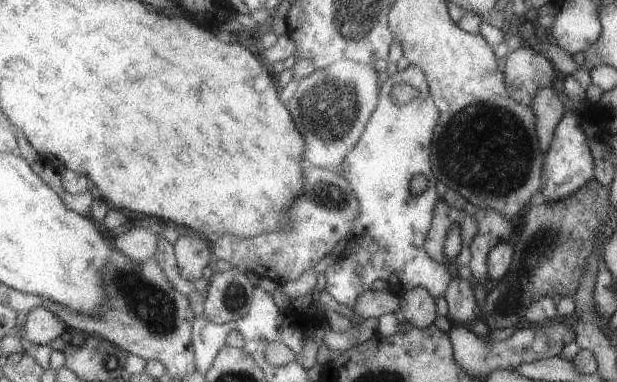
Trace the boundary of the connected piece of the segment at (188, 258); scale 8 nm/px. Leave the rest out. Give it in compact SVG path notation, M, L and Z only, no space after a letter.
M184 233L179 235L173 245L177 264L183 276L187 279L199 279L211 261L207 243L203 239L197 239L197 237L191 237L191 235Z

